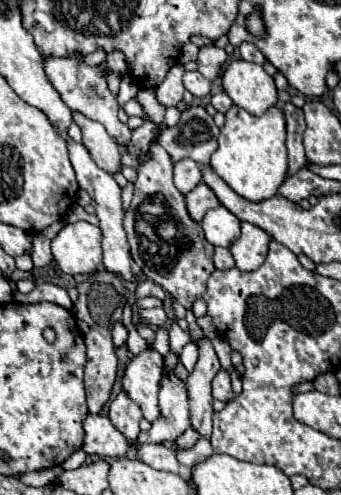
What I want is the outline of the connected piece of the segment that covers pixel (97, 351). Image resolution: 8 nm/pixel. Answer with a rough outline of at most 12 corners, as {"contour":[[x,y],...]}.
{"contour":[[105,269],[77,285],[71,309],[87,321],[89,413],[109,401],[117,379],[111,329],[125,287]]}

